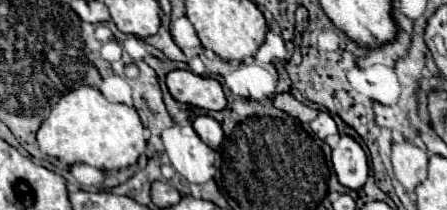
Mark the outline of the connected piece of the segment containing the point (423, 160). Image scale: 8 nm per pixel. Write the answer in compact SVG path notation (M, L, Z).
M410 143L392 145L392 165L396 179L404 185L406 191L414 191L426 179L428 153Z

